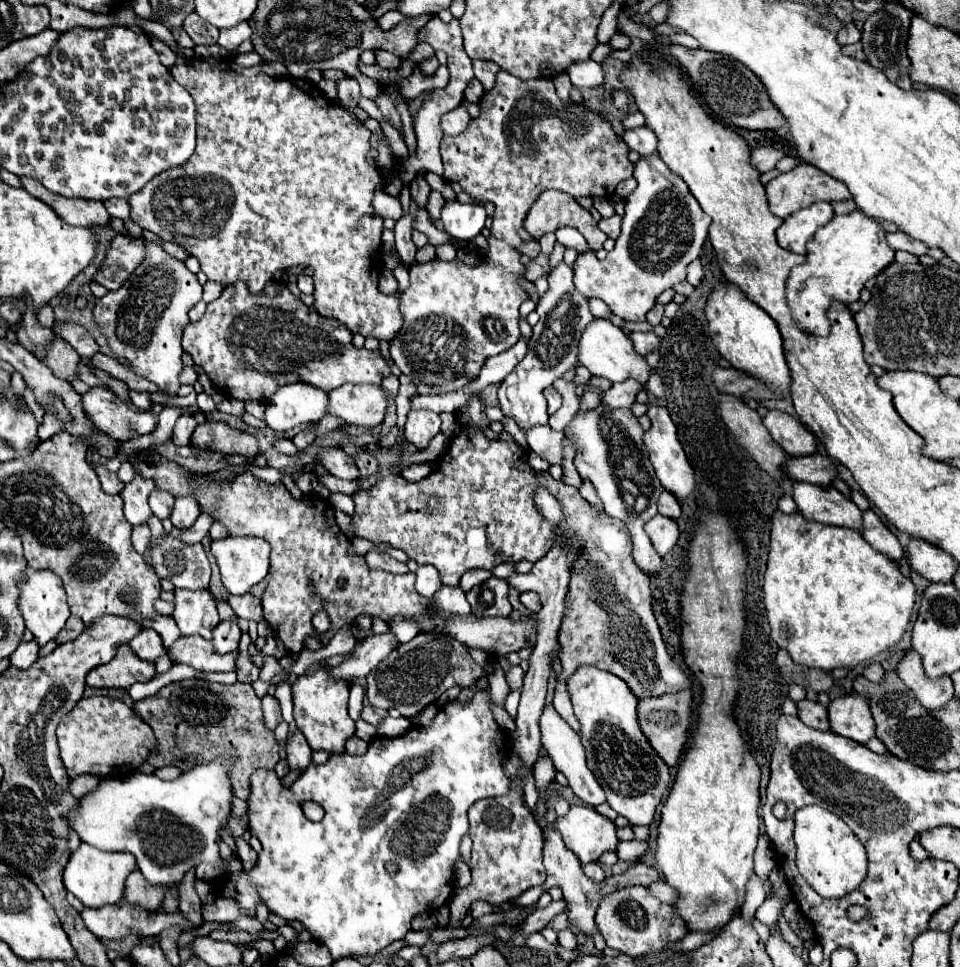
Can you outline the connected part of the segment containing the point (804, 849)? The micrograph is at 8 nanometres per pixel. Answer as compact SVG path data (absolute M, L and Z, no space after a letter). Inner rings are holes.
M809 805L795 813L795 845L797 845L797 867L803 879L825 897L845 897L865 881L867 851L863 843L849 831L849 825L835 813Z

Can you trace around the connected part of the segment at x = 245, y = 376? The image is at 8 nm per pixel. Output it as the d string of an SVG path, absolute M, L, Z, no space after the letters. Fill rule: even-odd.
M269 281L263 293L259 295L249 295L243 283L225 287L221 297L207 305L203 319L185 327L183 349L191 353L193 363L207 373L215 387L219 387L221 391L225 391L227 387L229 395L239 401L269 399L269 395L275 395L279 387L297 381L321 387L329 393L335 387L341 387L343 383L381 385L383 377L391 375L391 367L383 359L379 349L357 349L351 341L349 329L343 323L337 323L337 319L325 319L323 315L317 315L313 307L303 305L297 297L291 295L291 291L285 285L279 285L277 281Z

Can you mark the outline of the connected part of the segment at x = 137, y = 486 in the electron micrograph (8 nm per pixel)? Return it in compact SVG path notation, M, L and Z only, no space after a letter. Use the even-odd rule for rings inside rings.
M137 473L133 477L133 481L123 487L123 491L121 491L121 497L125 503L123 511L125 511L125 517L131 525L141 525L151 515L151 509L147 505L147 497L153 489L155 489L153 479L145 479L143 475L137 475Z

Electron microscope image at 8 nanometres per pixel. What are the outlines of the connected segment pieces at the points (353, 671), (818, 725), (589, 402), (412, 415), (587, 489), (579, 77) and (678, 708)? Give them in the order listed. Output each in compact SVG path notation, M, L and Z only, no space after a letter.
M391 631L381 633L381 635L369 635L361 641L361 645L357 643L351 659L331 669L331 675L337 679L345 679L345 681L367 675L373 667L377 667L377 663L381 663L399 645L401 645L399 639Z
M803 699L797 703L797 717L813 729L821 729L821 731L829 731L829 721L827 721L827 707L823 707L817 701L809 701Z
M593 389L585 391L585 395L581 397L581 411L597 407L599 401L601 401L601 395L603 395L603 391L593 391Z
M409 411L405 423L405 437L415 443L419 449L425 449L427 443L441 431L441 419L433 411Z
M583 481L583 485L581 485L579 493L581 493L581 495L583 495L583 499L585 499L585 501L589 501L597 511L601 511L601 501L597 499L597 493L595 493L595 489L589 485L589 481Z
M587 59L583 63L573 63L567 75L575 87L601 87L603 85L603 69L599 63Z
M689 689L679 691L679 693L669 693L669 695L661 695L661 697L649 697L639 701L639 723L643 733L647 735L649 743L653 745L653 749L659 753L659 757L669 765L675 767L679 761L679 755L687 743L687 735L689 735L689 725L691 725L691 703L693 703L693 695Z

